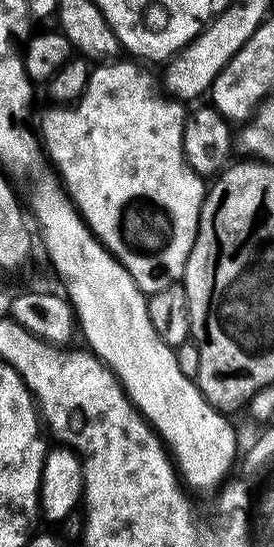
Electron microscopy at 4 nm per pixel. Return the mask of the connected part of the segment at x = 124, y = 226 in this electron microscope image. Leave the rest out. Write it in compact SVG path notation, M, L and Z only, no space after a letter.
M108 60L96 65L91 71L85 92L79 97L79 101L74 104L52 105L50 107L52 110L44 112L43 123L37 126L37 130L41 135L43 148L48 159L53 163L54 169L57 171L58 177L61 179L62 185L65 187L67 193L71 195L71 200L74 202L75 207L79 209L80 214L87 221L87 227L95 233L99 243L113 257L119 259L121 265L129 272L129 276L133 276L137 288L142 290L144 294L150 296L155 291L163 290L165 287L178 283L182 279L183 269L189 260L189 252L193 248L193 240L197 236L199 213L203 207L205 182L200 174L187 163L187 157L183 151L183 133L187 127L189 117L188 111L186 109L183 111L184 103L180 99L170 97L164 93L160 83L157 81L156 75L154 78L149 71L142 70L139 67L142 65L138 61L123 61Z

